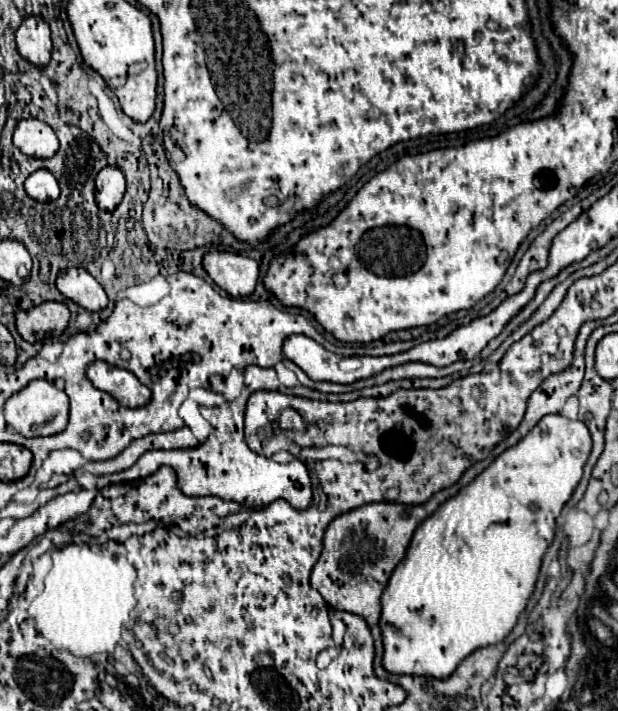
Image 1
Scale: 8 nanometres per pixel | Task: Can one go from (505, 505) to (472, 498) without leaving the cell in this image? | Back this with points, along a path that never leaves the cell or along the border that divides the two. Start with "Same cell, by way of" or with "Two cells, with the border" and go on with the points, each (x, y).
Same cell, by way of (490, 496)

